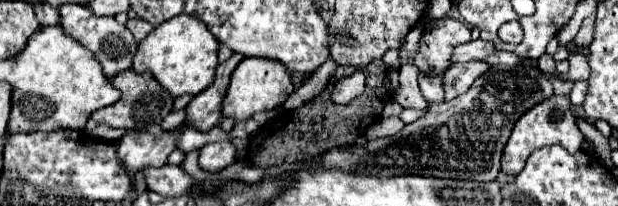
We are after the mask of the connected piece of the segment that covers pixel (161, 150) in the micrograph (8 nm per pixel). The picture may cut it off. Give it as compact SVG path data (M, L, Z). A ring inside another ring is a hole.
M168 131L162 135L134 133L120 139L120 161L130 173L142 171L146 167L162 167L166 157L176 149L176 141Z

